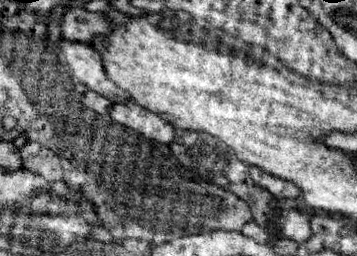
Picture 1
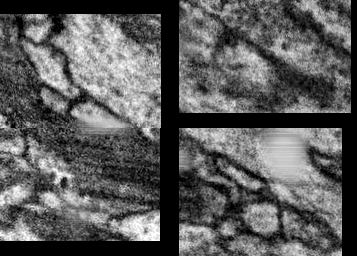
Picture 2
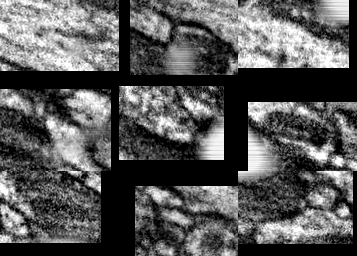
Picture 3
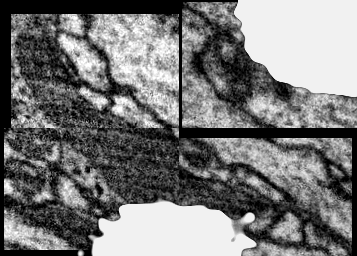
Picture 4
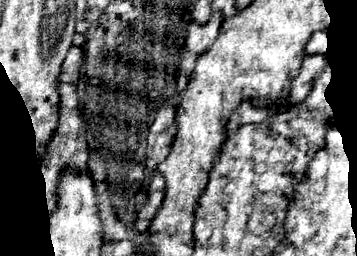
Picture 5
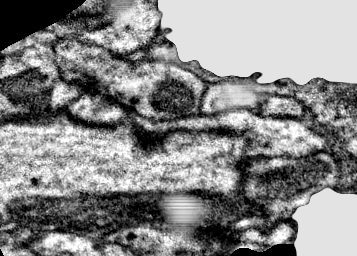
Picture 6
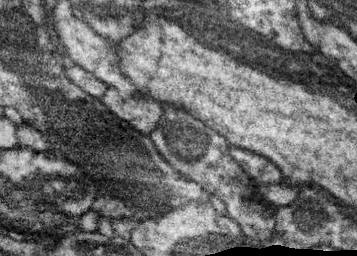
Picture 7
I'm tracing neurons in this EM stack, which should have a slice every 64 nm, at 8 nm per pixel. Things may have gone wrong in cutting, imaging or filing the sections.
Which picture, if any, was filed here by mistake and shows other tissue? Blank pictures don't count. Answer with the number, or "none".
none

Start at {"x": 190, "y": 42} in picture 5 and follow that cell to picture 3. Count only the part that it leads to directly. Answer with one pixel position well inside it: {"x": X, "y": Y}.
{"x": 143, "y": 20}

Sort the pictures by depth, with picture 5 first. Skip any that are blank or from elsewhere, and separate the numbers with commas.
5, 4, 2, 1, 3, 7, 6

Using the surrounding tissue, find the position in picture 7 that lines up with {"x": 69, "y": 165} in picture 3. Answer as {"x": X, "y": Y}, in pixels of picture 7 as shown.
{"x": 71, "y": 64}

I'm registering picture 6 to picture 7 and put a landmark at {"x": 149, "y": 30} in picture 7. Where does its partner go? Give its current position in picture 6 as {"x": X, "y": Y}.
{"x": 256, "y": 179}

